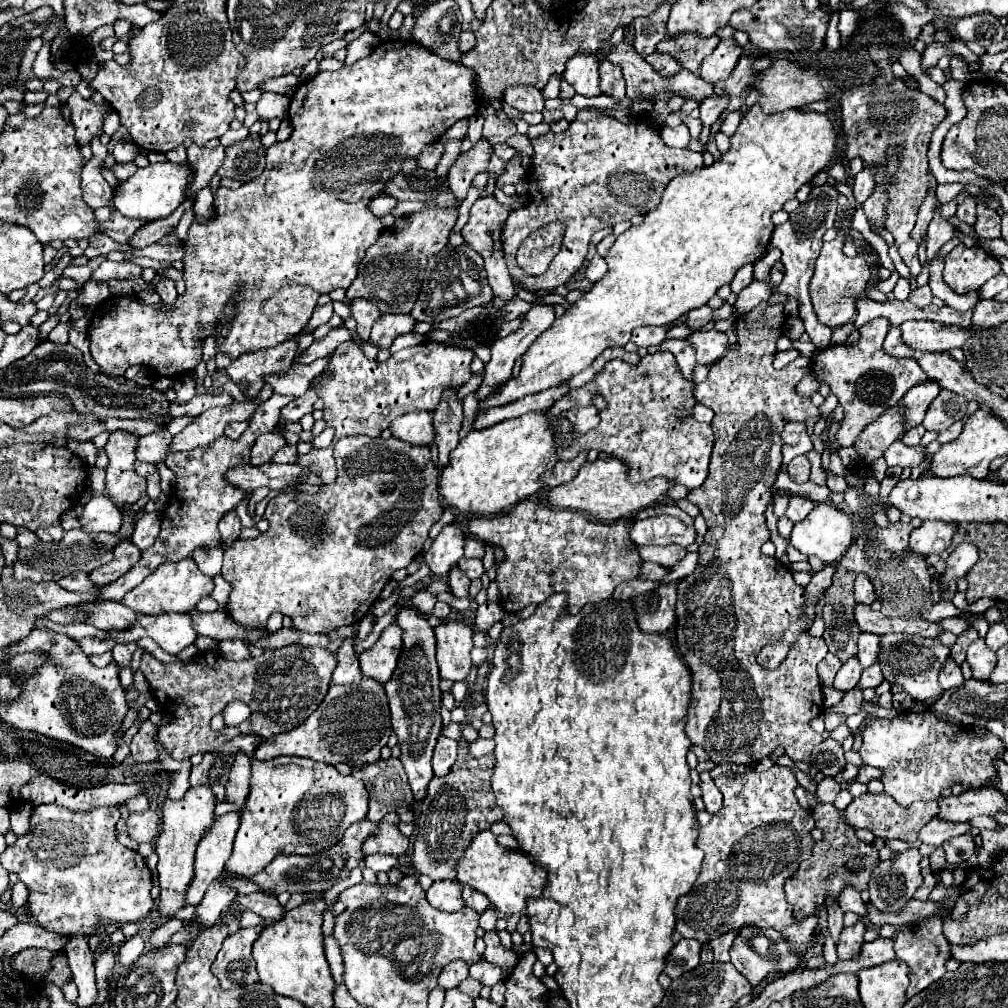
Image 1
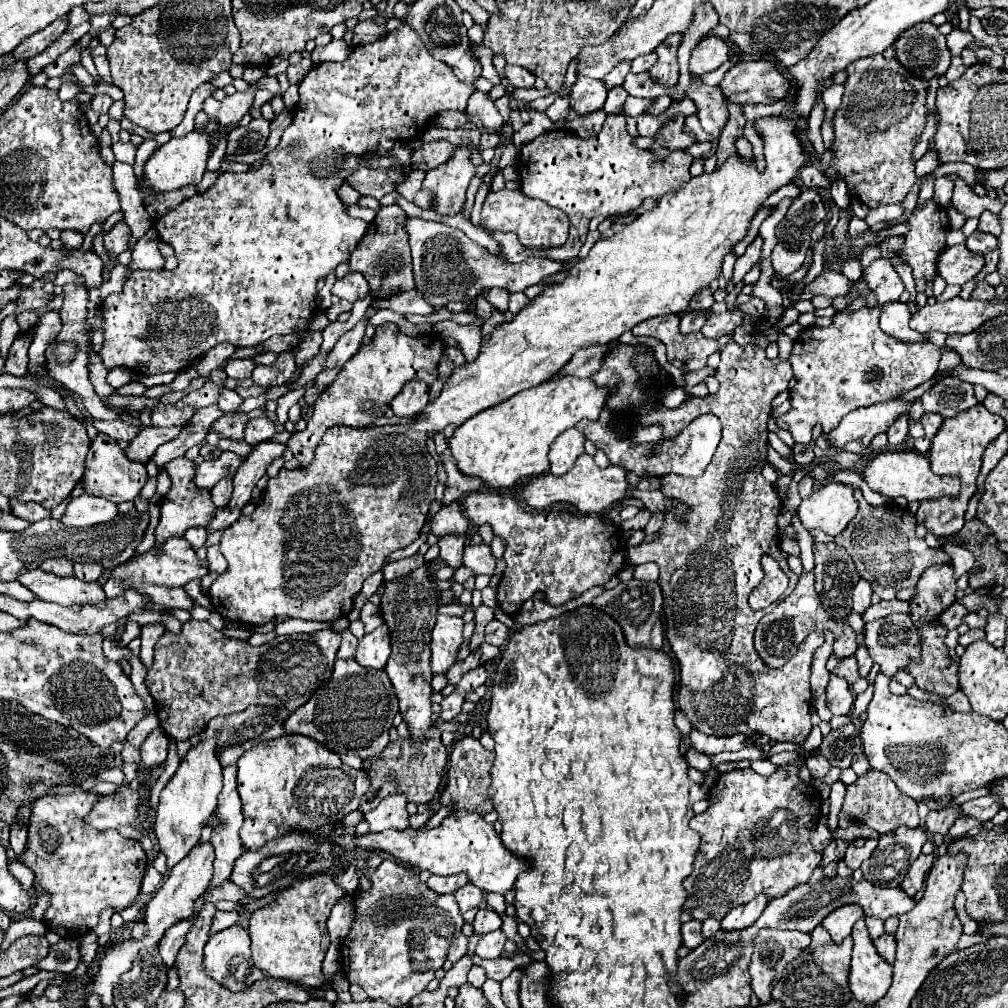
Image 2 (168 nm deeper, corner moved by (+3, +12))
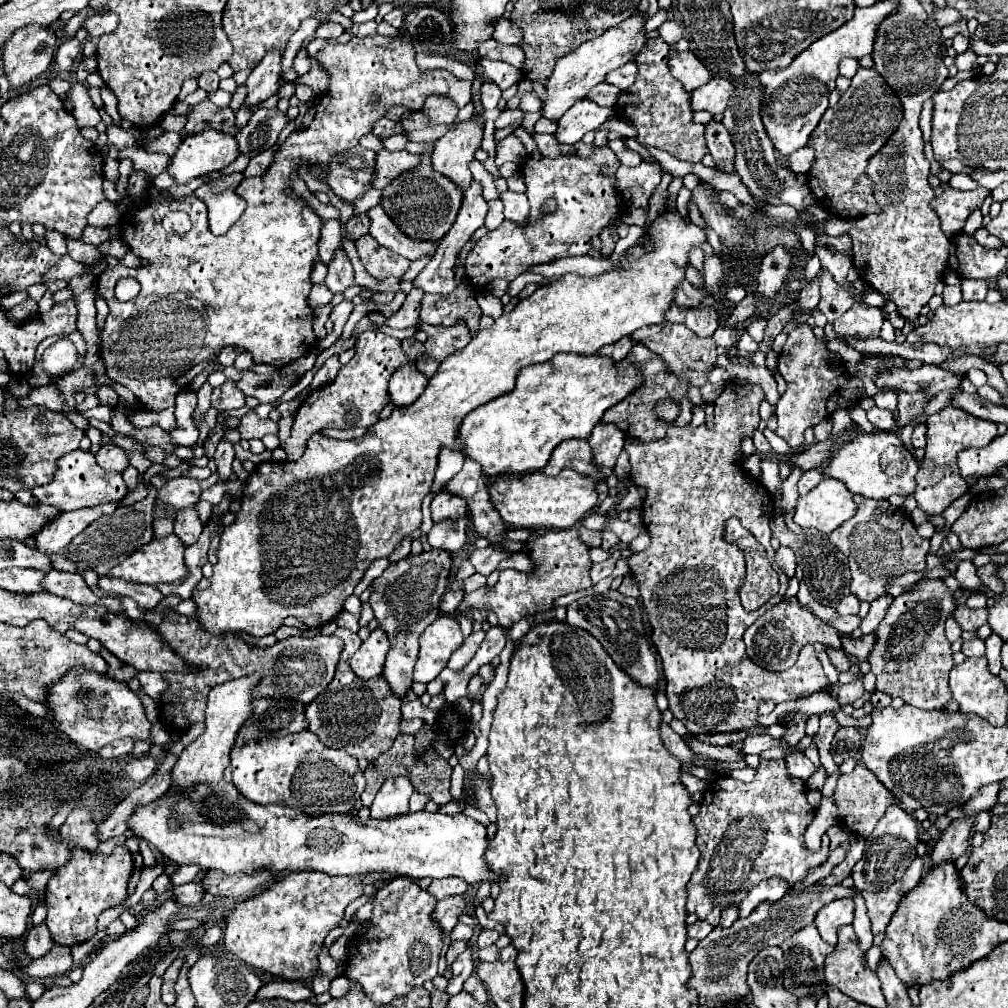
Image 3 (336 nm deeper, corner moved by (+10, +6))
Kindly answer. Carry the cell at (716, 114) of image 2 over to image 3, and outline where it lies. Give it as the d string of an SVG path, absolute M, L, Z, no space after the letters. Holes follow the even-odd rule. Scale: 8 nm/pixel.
M710 120L706 124L704 136L706 136L708 150L712 158L716 160L716 166L722 168L724 172L734 172L734 146L732 146L732 138L726 126L722 122Z

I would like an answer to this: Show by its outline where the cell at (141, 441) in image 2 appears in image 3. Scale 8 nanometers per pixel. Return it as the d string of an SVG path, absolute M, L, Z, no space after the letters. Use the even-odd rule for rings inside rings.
M104 444L98 452L96 452L96 460L104 470L114 470L114 472L124 472L130 462L128 462L128 454L124 452L124 448L120 448L118 444Z

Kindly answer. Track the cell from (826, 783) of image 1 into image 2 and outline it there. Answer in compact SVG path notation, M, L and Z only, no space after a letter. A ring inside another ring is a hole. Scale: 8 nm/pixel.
M809 756L809 758L805 758L805 766L809 768L813 778L823 778L831 768L831 764L825 760L825 756Z

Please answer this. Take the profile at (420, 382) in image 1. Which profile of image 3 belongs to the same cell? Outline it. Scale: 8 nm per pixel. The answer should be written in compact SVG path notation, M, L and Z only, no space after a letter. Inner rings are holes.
M374 330L360 334L360 338L356 340L354 358L340 368L336 380L318 390L312 390L302 402L300 410L296 412L292 434L282 444L282 448L288 454L286 460L296 462L296 458L302 458L306 450L306 440L314 432L320 432L326 428L342 428L342 430L356 428L356 426L370 428L372 424L376 424L382 408L388 404L388 382L394 370L398 370L406 362L412 362L412 360L408 360L408 356L404 354L398 338L392 338Z

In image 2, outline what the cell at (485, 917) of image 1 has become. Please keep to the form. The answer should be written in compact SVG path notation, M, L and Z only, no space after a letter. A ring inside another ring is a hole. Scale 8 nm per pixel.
M483 906L473 920L473 934L485 936L487 932L493 932L493 930L499 930L499 928L501 928L501 916L495 910Z

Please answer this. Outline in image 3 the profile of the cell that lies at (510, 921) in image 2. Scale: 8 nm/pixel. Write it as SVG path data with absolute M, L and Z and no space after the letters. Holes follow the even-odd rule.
M476 908L476 918L478 918L478 922L480 922L480 926L482 926L484 930L500 930L500 934L506 932L504 926L500 926L498 922L490 922L490 918L486 916L486 912L484 912L482 908Z

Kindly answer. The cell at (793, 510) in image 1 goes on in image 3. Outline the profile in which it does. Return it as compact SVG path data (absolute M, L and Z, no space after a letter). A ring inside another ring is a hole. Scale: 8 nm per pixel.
M808 470L802 474L802 478L798 480L798 492L800 496L806 496L814 486L818 486L822 482L822 472L820 470Z

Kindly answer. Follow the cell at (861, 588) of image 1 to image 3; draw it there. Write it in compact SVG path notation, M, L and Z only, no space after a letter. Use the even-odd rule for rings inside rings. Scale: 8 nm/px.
M848 594L840 604L838 604L838 614L840 616L848 616L848 614L858 614L858 610L860 610L860 600L858 600L858 596L854 596L854 594Z

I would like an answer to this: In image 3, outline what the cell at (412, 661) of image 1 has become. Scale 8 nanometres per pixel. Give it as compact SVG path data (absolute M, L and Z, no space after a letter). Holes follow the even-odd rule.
M444 550L422 552L416 558L402 558L392 562L382 576L374 580L374 590L370 596L370 606L378 626L388 634L390 650L386 656L382 676L392 686L394 696L406 700L406 694L412 690L412 670L418 660L418 640L422 632L438 618L438 602L448 588L452 560Z

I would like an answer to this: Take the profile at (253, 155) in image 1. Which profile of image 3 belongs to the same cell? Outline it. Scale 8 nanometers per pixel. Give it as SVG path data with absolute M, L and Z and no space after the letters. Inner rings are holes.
M258 110L252 114L248 124L234 136L240 154L244 156L256 156L266 148L272 148L276 144L276 138L280 130L286 126L286 114L278 110Z

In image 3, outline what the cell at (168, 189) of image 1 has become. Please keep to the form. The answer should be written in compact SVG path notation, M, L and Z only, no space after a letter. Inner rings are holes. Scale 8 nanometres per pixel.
M204 130L182 140L176 154L170 158L166 172L176 184L188 184L202 174L222 170L236 156L238 144L234 136L218 130Z

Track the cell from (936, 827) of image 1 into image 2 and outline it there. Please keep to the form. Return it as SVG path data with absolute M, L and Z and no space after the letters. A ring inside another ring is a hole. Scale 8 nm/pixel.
M989 794L985 798L977 798L977 800L969 800L961 806L961 810L967 814L967 816L973 816L977 820L991 820L999 810L1001 810L1001 800L995 796L995 794Z

